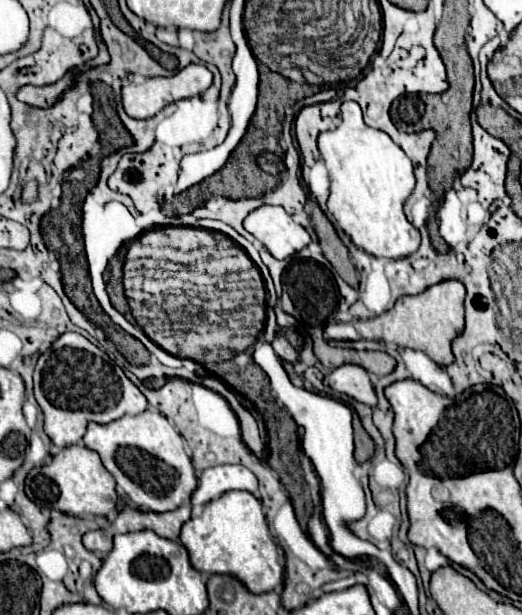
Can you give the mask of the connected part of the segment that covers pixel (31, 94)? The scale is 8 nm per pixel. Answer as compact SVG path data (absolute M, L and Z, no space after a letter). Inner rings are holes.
M63 77L53 85L43 85L43 87L35 87L35 85L23 85L17 91L17 99L31 105L31 107L49 107L55 103L55 99L59 97L59 93L71 83L71 77Z

